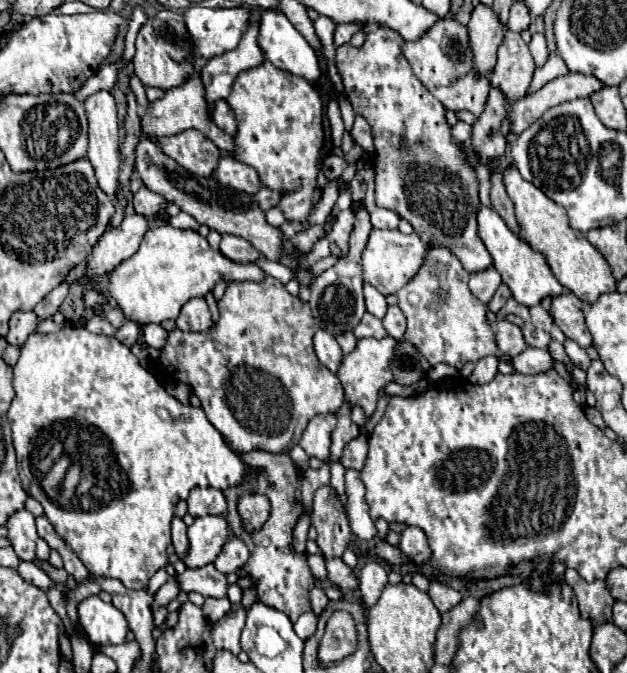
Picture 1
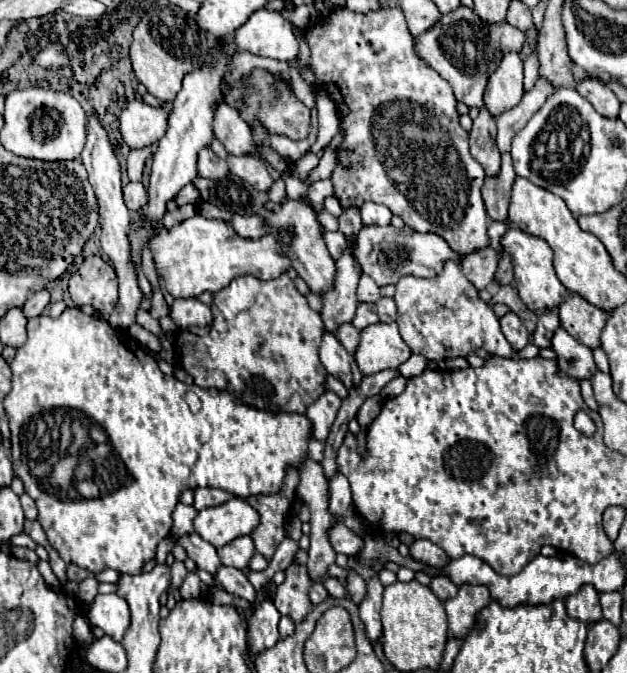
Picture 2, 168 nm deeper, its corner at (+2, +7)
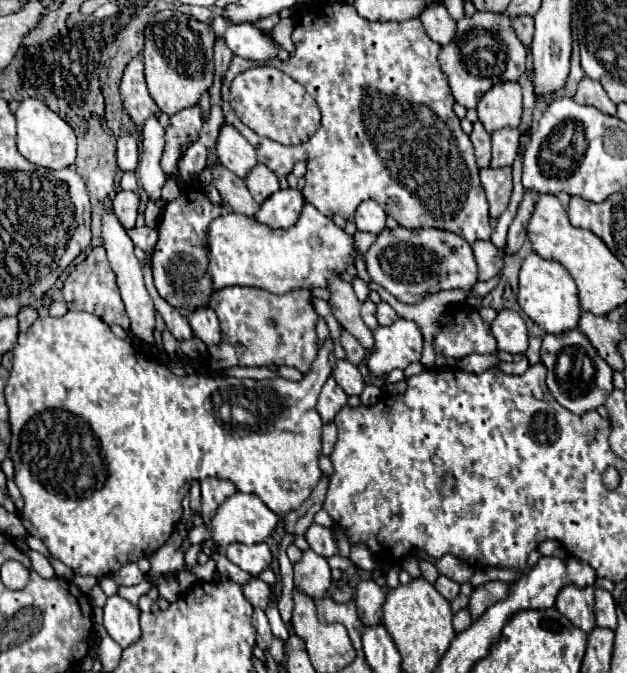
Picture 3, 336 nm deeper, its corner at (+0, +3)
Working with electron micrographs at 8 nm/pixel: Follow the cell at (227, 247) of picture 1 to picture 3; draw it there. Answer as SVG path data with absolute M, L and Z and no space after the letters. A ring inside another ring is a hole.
M280 189L260 205L258 213L254 213L254 219L272 229L286 229L296 223L302 205L304 197L298 189Z

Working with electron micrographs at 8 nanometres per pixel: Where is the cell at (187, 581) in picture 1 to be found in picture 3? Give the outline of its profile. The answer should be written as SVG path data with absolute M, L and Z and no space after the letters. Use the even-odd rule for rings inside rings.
M258 577L246 581L246 583L242 585L242 593L244 593L244 597L246 597L254 607L266 609L268 597L270 597L270 587L268 587L264 581L260 581Z

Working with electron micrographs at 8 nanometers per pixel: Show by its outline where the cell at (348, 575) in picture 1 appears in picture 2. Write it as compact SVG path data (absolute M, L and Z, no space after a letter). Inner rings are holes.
M350 571L348 577L346 577L346 591L350 595L350 599L360 605L360 601L364 599L366 595L366 581L356 573L356 571Z

